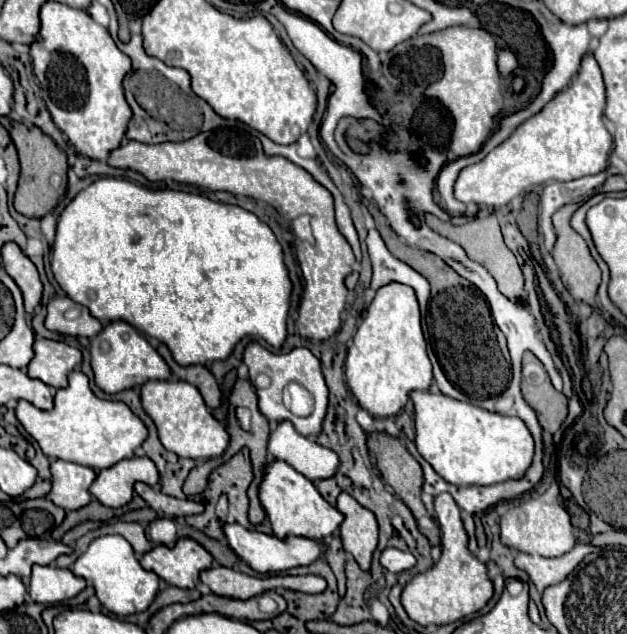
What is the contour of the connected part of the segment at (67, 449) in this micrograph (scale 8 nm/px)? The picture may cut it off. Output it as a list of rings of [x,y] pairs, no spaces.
[[[74,370],[68,376],[68,386],[56,392],[54,408],[50,412],[42,412],[30,402],[20,400],[16,406],[16,418],[24,430],[40,444],[46,456],[76,462],[96,470],[104,470],[124,458],[132,458],[134,450],[148,436],[142,420],[132,414],[124,402],[96,398],[88,386],[86,374],[80,370]]]

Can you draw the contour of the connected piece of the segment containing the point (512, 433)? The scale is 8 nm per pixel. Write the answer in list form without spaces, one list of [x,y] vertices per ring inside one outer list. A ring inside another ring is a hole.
[[[440,390],[410,392],[414,404],[416,448],[446,482],[456,486],[488,486],[520,478],[532,462],[534,440],[520,418],[502,416],[468,402],[454,400]]]

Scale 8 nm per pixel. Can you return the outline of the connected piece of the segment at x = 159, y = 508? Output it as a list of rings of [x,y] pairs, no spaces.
[[[136,482],[136,492],[150,504],[150,508],[154,508],[156,512],[170,516],[170,518],[180,518],[180,516],[190,516],[190,514],[200,514],[204,512],[204,504],[202,502],[194,502],[194,500],[178,500],[172,498],[168,494],[162,494],[160,490],[146,486],[142,482]]]

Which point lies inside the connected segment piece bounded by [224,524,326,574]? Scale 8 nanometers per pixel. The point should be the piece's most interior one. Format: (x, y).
(266, 554)

